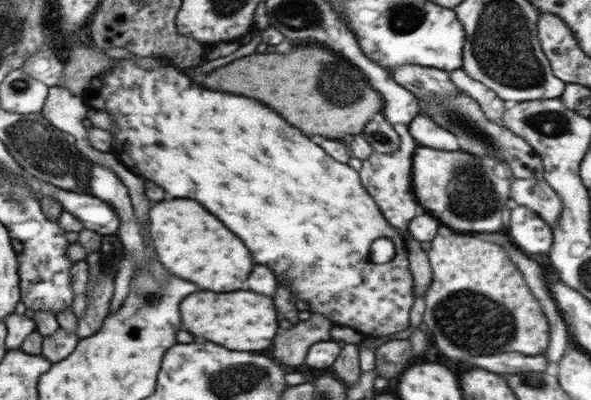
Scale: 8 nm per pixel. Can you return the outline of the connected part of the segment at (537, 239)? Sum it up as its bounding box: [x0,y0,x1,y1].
[508,205,553,254]

